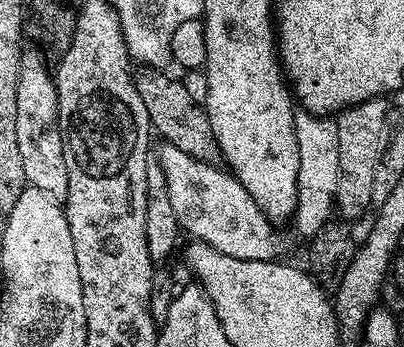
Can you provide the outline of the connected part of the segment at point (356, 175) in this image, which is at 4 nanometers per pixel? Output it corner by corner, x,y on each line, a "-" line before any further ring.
373,97
370,101
342,110
336,117
339,133
339,178
334,203
337,212
342,212
341,216
350,223
354,223
357,217
364,216
366,212
369,214
374,205
372,186
376,163
380,159
384,143
384,123
388,112
388,105
384,102
382,97

